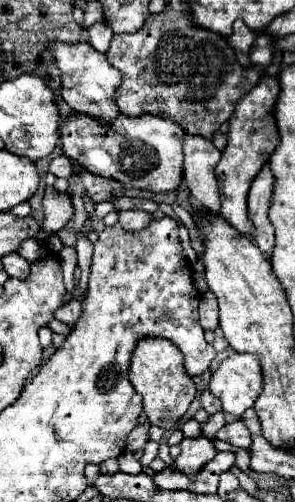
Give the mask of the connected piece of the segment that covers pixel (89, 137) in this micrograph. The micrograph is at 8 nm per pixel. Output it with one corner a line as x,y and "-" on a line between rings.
74,113
60,121
60,145
66,157
80,163
94,175
120,181
126,187
148,189
154,193
172,191
182,183
182,143
184,129
174,121
160,117
118,115
118,121
114,121
114,129
110,129
110,133
80,113

